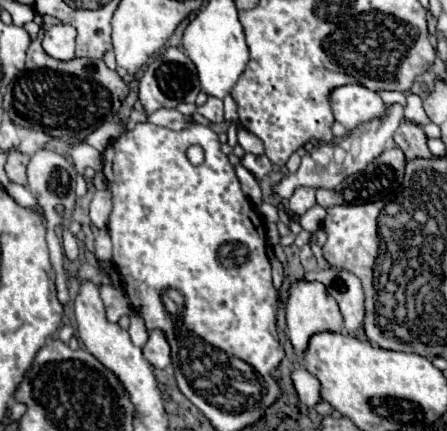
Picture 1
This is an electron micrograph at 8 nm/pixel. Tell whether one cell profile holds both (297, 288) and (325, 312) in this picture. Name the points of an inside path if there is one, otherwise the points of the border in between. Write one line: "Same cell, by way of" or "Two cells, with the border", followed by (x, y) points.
Same cell, by way of (317, 314)

